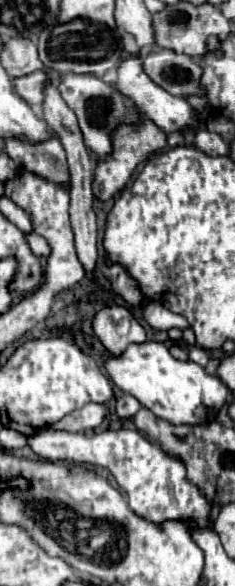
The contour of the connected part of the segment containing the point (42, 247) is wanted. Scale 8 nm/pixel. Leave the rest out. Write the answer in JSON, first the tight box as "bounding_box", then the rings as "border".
{"bounding_box":[26,233,50,257],"border":[[[30,233],[30,235],[26,235],[26,239],[28,239],[28,243],[30,243],[30,249],[32,249],[38,257],[48,257],[48,255],[50,255],[50,245],[48,245],[48,241],[46,241],[42,235]]]}

